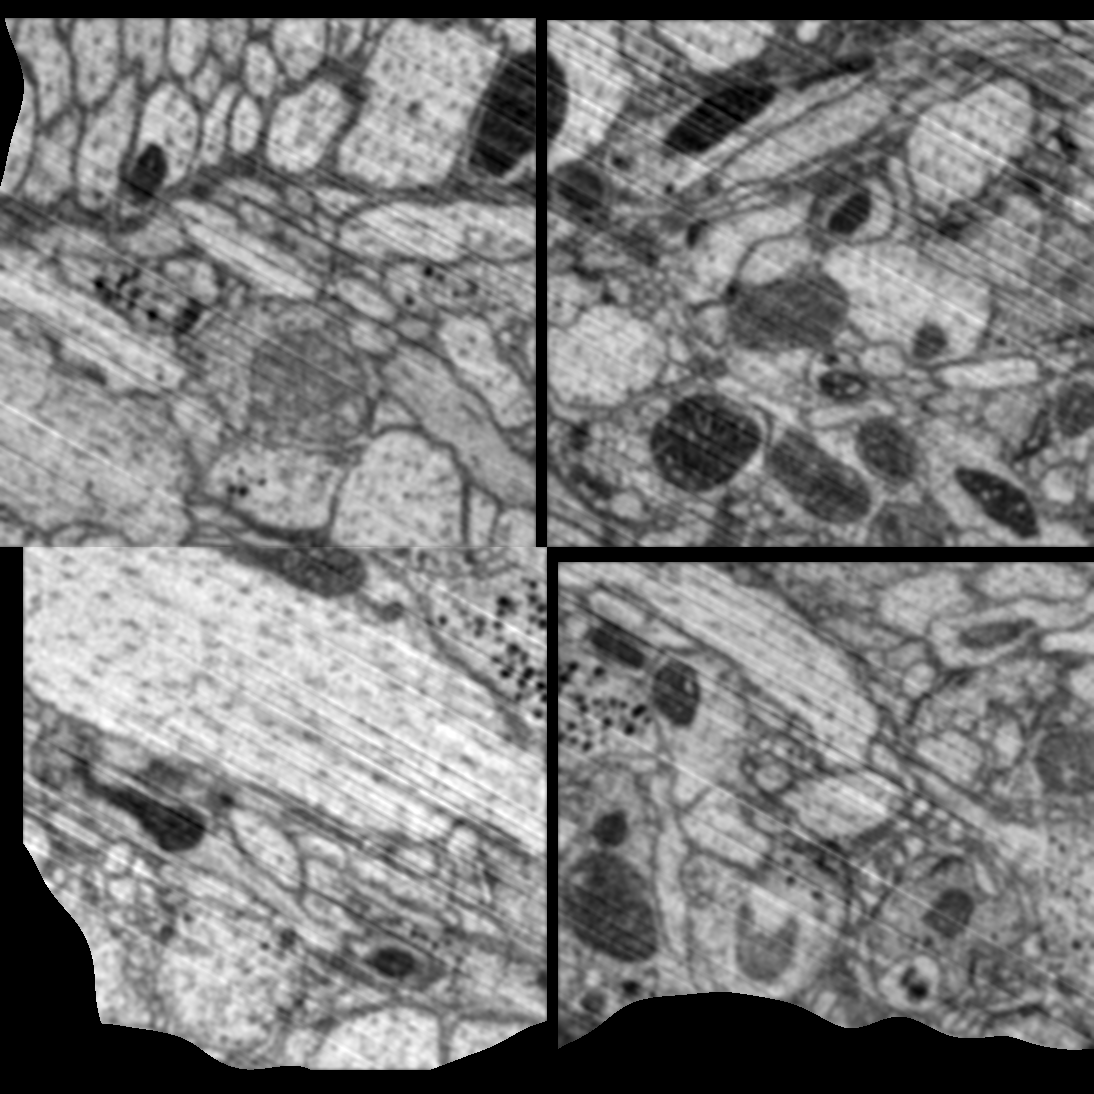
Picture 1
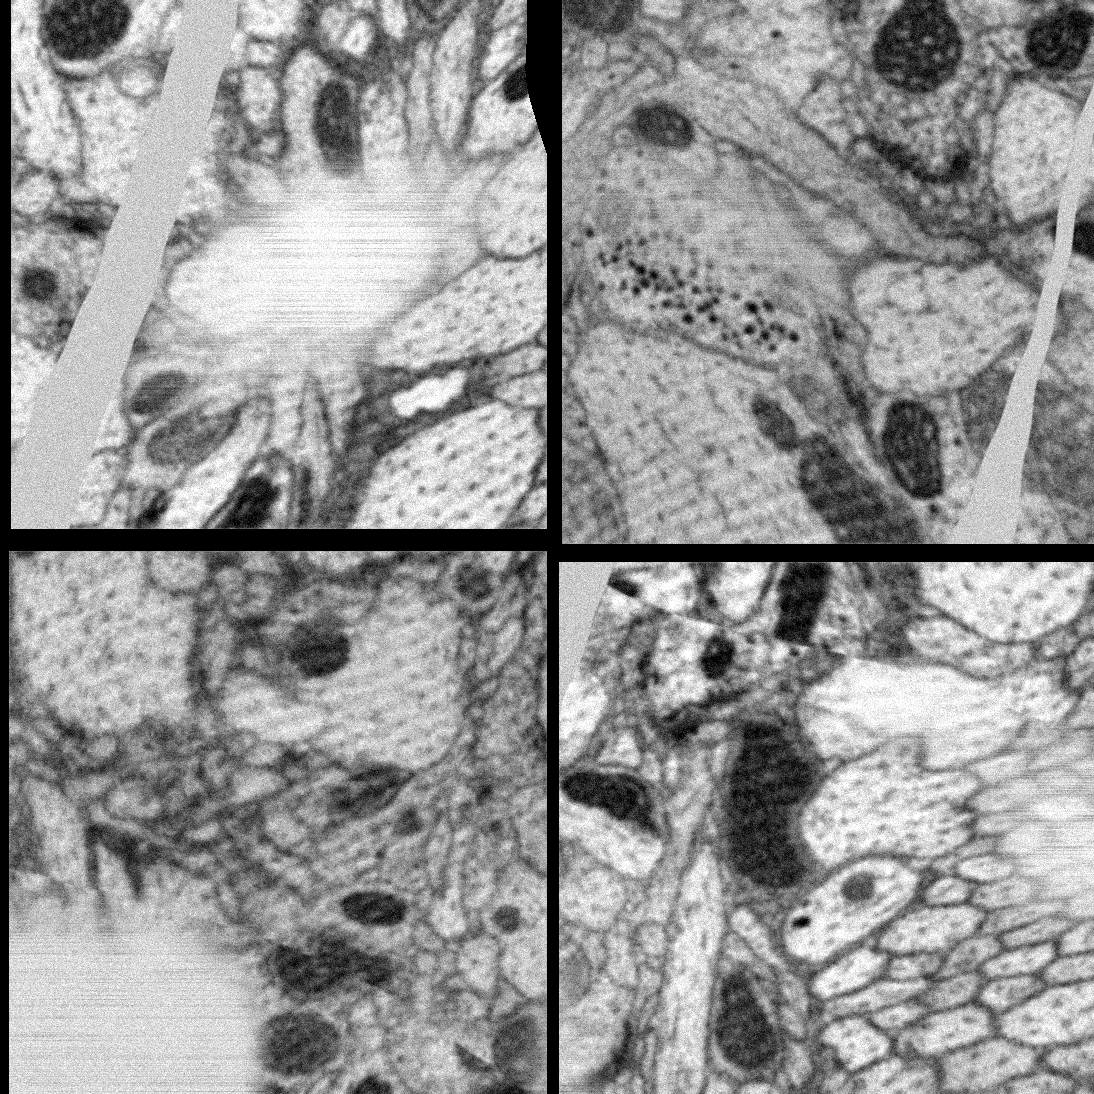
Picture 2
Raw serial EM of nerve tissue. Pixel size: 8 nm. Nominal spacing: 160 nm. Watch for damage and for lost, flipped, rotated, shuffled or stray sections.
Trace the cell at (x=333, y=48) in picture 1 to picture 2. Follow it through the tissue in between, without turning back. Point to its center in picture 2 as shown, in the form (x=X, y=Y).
(x=944, y=890)

